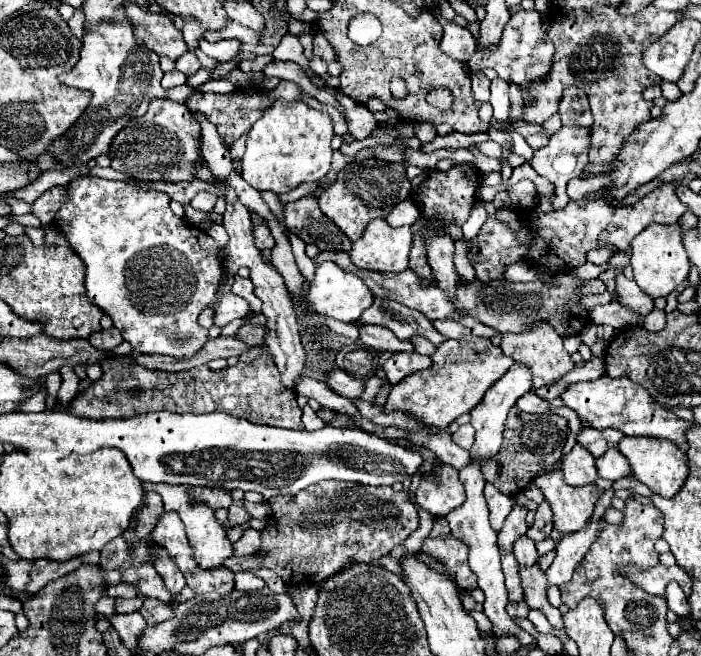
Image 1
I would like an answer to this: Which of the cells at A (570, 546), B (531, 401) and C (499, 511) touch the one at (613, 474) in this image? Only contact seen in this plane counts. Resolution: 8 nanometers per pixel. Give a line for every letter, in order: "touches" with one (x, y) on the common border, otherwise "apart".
A: apart
B: apart
C: apart

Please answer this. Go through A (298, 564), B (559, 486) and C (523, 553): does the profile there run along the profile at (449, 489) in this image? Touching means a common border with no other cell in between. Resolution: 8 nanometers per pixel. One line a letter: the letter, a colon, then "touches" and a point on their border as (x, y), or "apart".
A: touches (414, 502)
B: apart
C: apart

